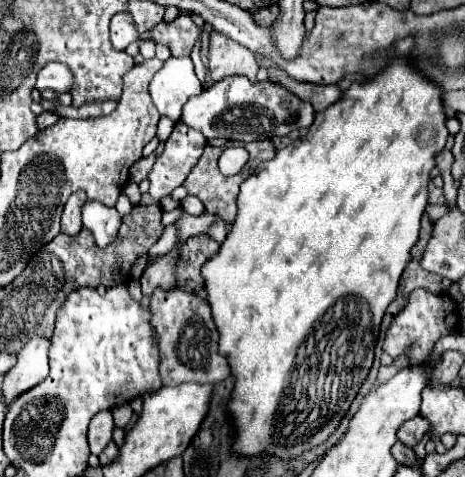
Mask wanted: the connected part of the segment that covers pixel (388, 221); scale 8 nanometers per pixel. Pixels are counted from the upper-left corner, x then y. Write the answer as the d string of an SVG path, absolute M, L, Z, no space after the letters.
M405 38L395 44L395 54L391 58L391 66L387 66L379 76L371 78L365 84L353 84L347 92L343 92L341 100L331 104L327 110L317 112L313 126L309 128L305 138L291 142L287 148L277 150L275 158L263 162L253 174L243 182L237 198L237 218L231 224L231 230L215 258L209 258L203 264L203 280L207 290L207 304L211 306L215 326L219 326L219 354L231 362L231 374L235 378L235 388L231 392L227 412L231 416L231 428L235 430L235 442L231 450L235 454L245 456L275 456L279 460L297 458L307 450L327 442L327 438L339 428L341 420L349 412L351 402L355 400L363 380L367 378L373 364L373 350L381 326L381 318L385 308L393 302L397 294L397 284L403 268L411 260L411 246L419 238L421 216L427 206L427 184L431 180L429 172L435 168L435 154L445 148L447 128L445 128L445 106L441 100L443 90L423 78L419 72L413 72L409 66L413 38Z

